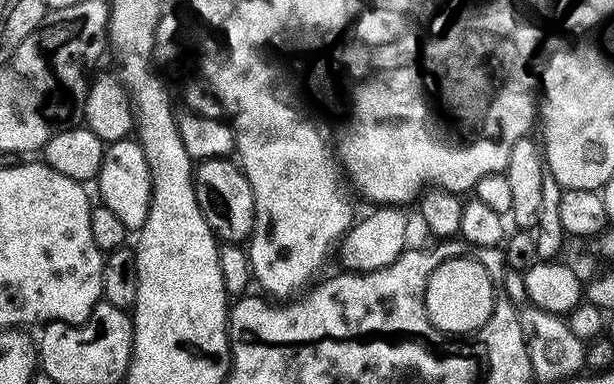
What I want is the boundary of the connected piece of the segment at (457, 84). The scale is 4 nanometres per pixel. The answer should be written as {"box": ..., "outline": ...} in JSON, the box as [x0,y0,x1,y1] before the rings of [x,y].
{"box":[338,19,544,205],"outline":[[[508,19],[497,27],[480,27],[477,31],[468,31],[452,47],[452,52],[445,54],[439,60],[437,71],[428,71],[423,75],[420,69],[413,67],[401,67],[393,69],[379,77],[369,78],[369,83],[360,87],[356,100],[352,103],[352,112],[348,115],[348,132],[340,139],[340,155],[338,151],[338,163],[346,172],[346,179],[356,186],[355,194],[369,199],[372,205],[405,205],[417,198],[429,185],[441,187],[444,191],[457,193],[471,192],[476,182],[487,175],[503,172],[508,164],[510,149],[514,149],[517,141],[525,138],[532,127],[532,122],[538,119],[538,92],[542,87],[542,55],[540,59],[540,46],[544,43],[544,35],[528,19]]]}

